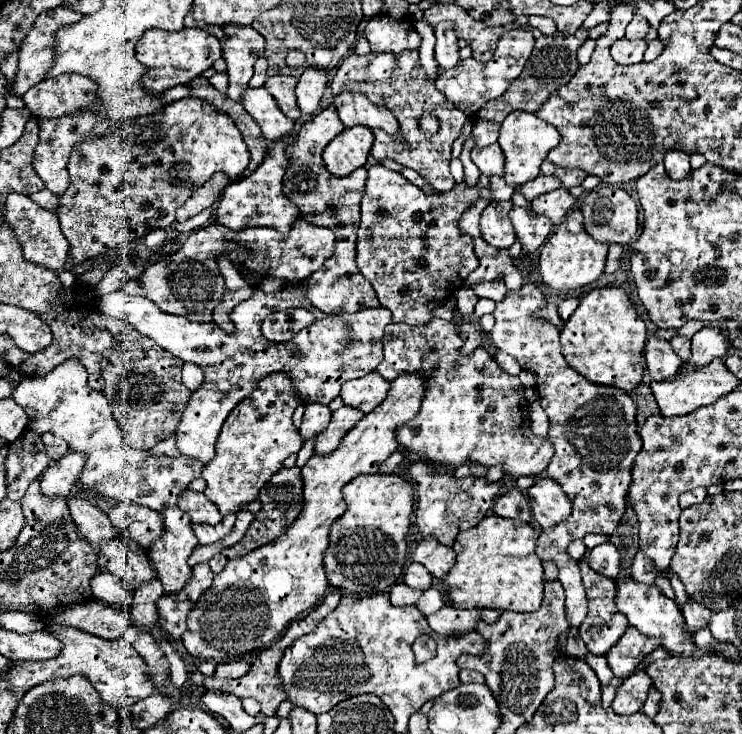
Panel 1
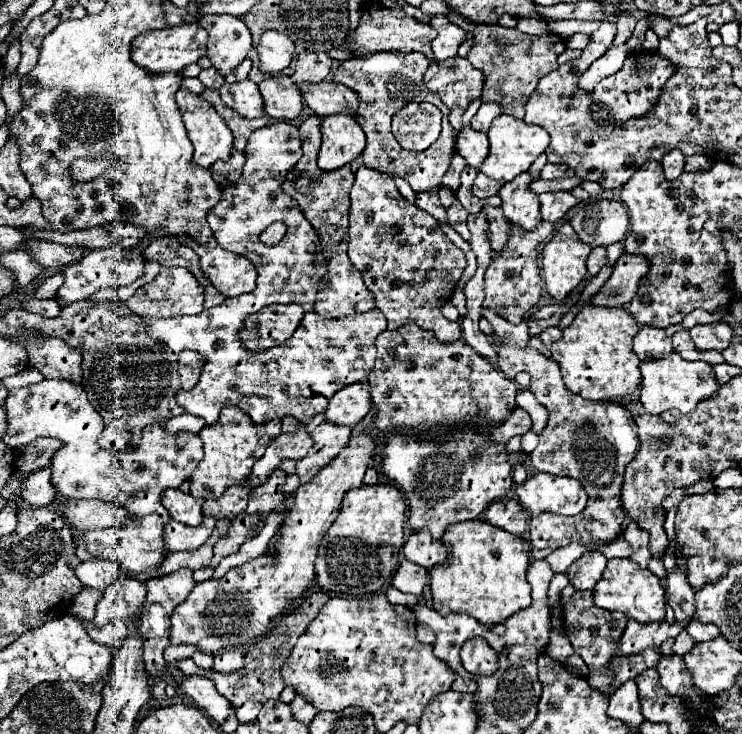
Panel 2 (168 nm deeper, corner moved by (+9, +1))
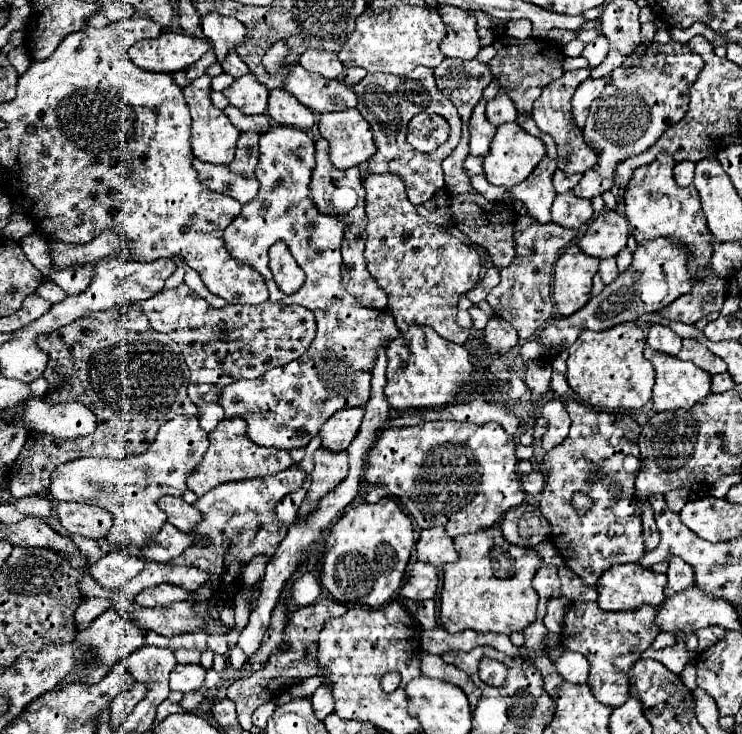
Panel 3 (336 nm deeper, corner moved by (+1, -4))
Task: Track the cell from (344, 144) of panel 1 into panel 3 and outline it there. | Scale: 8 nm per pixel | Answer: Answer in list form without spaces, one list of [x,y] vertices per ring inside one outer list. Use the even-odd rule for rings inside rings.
[[[356,108],[320,114],[318,130],[330,144],[332,164],[340,170],[358,166],[376,152],[370,124]]]

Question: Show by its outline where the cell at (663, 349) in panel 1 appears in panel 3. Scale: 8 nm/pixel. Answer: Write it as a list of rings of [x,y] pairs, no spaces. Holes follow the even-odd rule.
[[[652,324],[650,326],[646,342],[654,350],[670,354],[670,356],[676,356],[680,352],[680,348],[682,348],[682,338],[676,332],[672,332],[668,326],[662,326],[662,324]]]

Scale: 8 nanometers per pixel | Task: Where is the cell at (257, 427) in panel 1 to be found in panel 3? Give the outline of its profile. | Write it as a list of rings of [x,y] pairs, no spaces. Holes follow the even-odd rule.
[[[238,416],[224,418],[208,434],[208,442],[210,442],[210,448],[204,454],[204,460],[202,460],[200,468],[196,468],[196,472],[192,472],[192,476],[188,476],[188,482],[186,482],[186,486],[196,496],[204,496],[206,492],[216,488],[218,484],[236,482],[236,480],[244,480],[244,478],[264,478],[264,476],[282,472],[282,470],[292,466],[292,458],[290,458],[288,452],[276,450],[276,448],[264,448],[264,446],[254,444],[246,436],[246,422],[242,418],[238,418]]]

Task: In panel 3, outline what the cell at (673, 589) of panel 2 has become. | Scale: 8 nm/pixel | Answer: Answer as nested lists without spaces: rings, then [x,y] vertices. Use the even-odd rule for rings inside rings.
[[[678,556],[672,558],[668,562],[668,570],[666,570],[666,576],[668,576],[668,584],[664,588],[664,594],[666,598],[686,590],[688,586],[694,584],[694,572],[692,572],[692,566],[686,564],[684,560],[680,560]]]

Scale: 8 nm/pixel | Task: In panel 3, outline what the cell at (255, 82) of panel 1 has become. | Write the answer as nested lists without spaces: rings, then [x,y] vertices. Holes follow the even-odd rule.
[[[230,52],[230,54],[226,56],[226,60],[220,62],[220,66],[222,66],[222,70],[224,70],[226,74],[230,74],[230,76],[234,76],[234,78],[240,78],[240,76],[244,76],[246,72],[250,72],[248,66],[244,66],[244,62],[238,58],[236,52]]]

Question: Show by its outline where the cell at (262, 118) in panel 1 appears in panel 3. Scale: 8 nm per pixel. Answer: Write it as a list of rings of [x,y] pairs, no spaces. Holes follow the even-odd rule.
[[[244,74],[234,80],[232,86],[224,90],[224,96],[232,106],[246,114],[264,114],[268,102],[268,90],[262,86],[254,74]]]

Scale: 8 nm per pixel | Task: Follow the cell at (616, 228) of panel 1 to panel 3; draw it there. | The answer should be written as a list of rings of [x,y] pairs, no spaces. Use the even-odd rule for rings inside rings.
[[[604,210],[588,226],[578,246],[584,254],[592,258],[608,258],[616,256],[626,246],[626,240],[628,240],[628,220],[618,212]]]

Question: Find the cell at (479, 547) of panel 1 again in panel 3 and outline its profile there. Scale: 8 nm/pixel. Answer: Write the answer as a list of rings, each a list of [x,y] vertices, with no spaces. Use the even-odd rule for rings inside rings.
[[[480,530],[454,540],[458,562],[444,566],[444,584],[440,594],[440,624],[450,632],[476,630],[512,634],[522,632],[536,620],[538,594],[532,588],[532,578],[540,566],[534,548],[512,546],[500,530]]]

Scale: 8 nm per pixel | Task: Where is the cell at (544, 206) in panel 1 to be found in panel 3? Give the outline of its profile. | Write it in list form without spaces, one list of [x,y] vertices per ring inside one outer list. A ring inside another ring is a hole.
[[[572,192],[558,194],[552,206],[552,222],[564,228],[580,228],[582,224],[590,222],[594,216],[592,202],[580,198]]]

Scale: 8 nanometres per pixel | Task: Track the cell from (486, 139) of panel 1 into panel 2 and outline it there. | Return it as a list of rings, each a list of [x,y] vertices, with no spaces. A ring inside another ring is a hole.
[[[482,103],[478,113],[472,117],[472,129],[474,131],[480,131],[480,133],[486,133],[492,125],[492,121],[502,113],[500,105],[496,103]]]

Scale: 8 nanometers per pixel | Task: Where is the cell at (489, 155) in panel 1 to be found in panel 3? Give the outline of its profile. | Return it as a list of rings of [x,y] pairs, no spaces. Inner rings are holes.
[[[482,98],[470,118],[470,154],[474,156],[486,156],[490,150],[490,142],[494,138],[496,126],[488,122],[486,118],[486,100]]]

